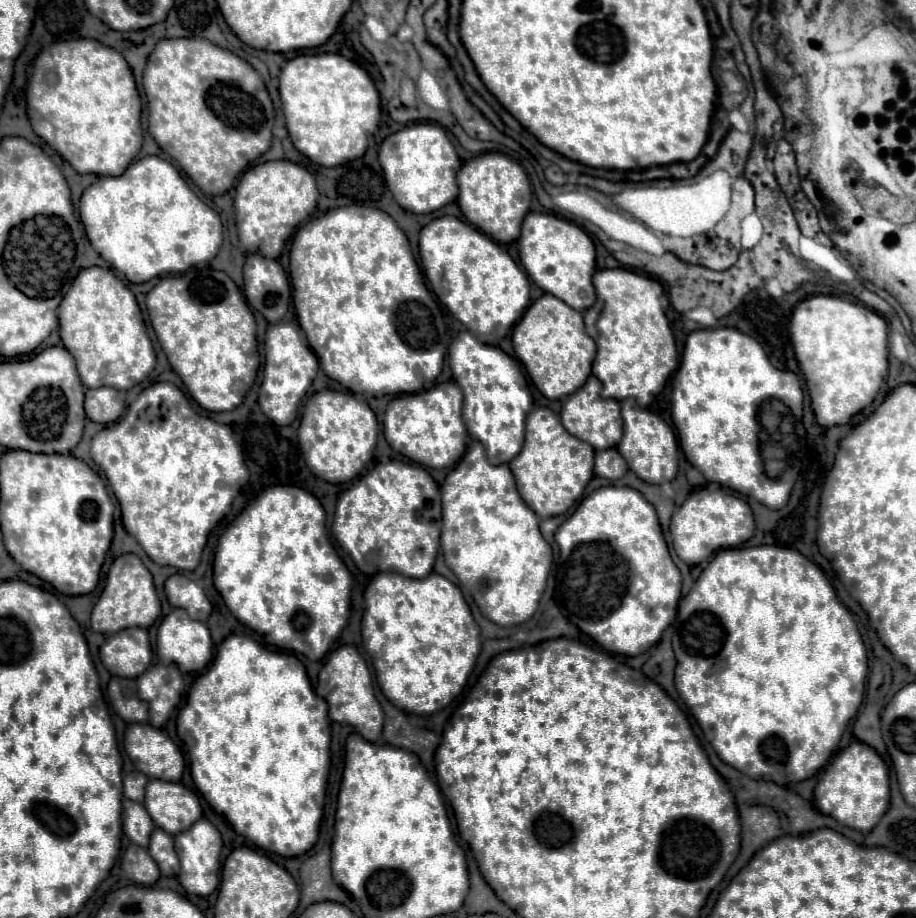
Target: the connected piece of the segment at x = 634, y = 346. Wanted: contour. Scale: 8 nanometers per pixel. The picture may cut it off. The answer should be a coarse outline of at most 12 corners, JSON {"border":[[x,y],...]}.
{"border":[[596,272],[604,398],[648,408],[679,365],[662,286]]}

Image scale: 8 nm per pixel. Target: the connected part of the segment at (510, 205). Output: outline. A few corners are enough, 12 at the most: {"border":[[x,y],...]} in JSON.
{"border":[[498,152],[460,168],[458,206],[498,244],[518,240],[532,200]]}

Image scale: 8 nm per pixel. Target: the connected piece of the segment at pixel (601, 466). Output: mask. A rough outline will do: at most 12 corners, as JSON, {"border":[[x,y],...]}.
{"border":[[616,448],[596,452],[596,476],[618,480],[628,466]]}

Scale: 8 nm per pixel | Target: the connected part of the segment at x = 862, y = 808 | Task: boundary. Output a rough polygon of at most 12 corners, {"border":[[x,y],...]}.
{"border":[[854,740],[814,788],[822,814],[868,834],[890,804],[884,760]]}

